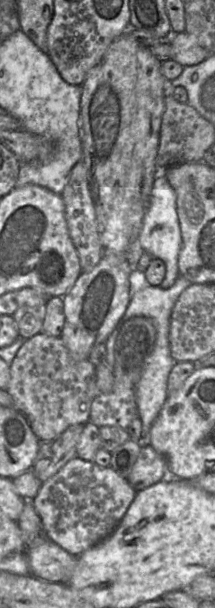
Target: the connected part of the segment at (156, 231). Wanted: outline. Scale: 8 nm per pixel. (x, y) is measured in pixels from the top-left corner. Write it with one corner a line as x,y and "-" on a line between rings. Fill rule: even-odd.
164,171
159,172
153,183
149,206
143,219
138,241
144,252
164,261
166,274
160,287
170,288
179,276
178,256
182,246
182,237
176,208
176,193
166,179

